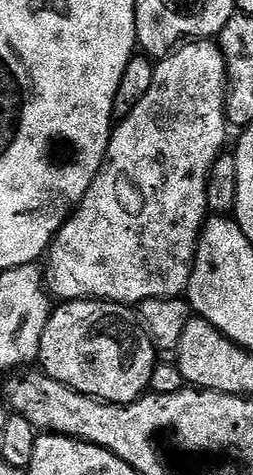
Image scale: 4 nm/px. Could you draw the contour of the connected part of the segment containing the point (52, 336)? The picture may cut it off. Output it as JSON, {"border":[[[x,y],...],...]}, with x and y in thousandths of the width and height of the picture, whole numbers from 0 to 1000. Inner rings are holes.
{"border":[[[356,629],[265,634],[213,648],[170,697],[154,760],[174,783],[285,819],[455,853],[506,853],[601,813],[621,743],[625,728],[530,644]]]}

